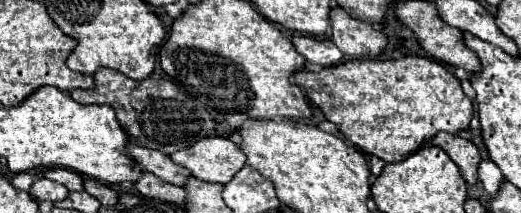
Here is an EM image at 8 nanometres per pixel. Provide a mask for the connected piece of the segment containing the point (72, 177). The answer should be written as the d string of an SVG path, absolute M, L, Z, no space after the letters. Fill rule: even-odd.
M46 169L46 171L38 173L38 177L46 177L46 179L52 179L52 181L58 181L64 187L68 187L70 191L82 191L84 189L82 177L78 173L74 173L74 171L68 171L68 169Z

